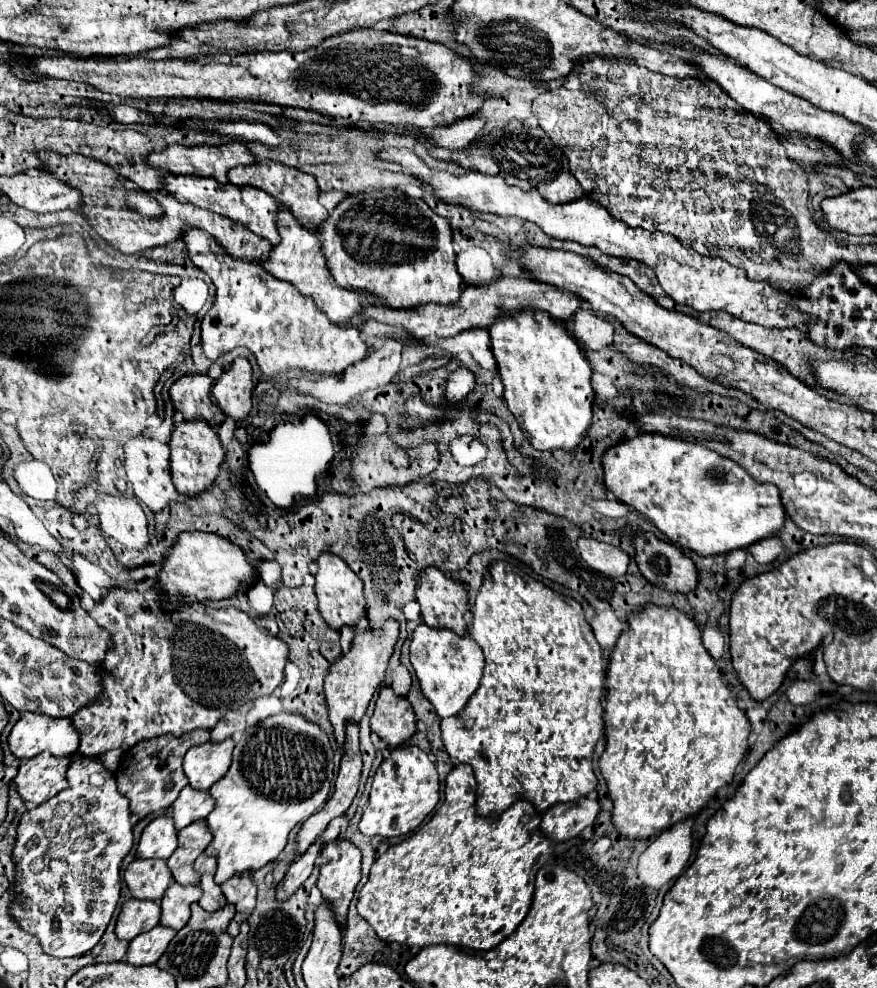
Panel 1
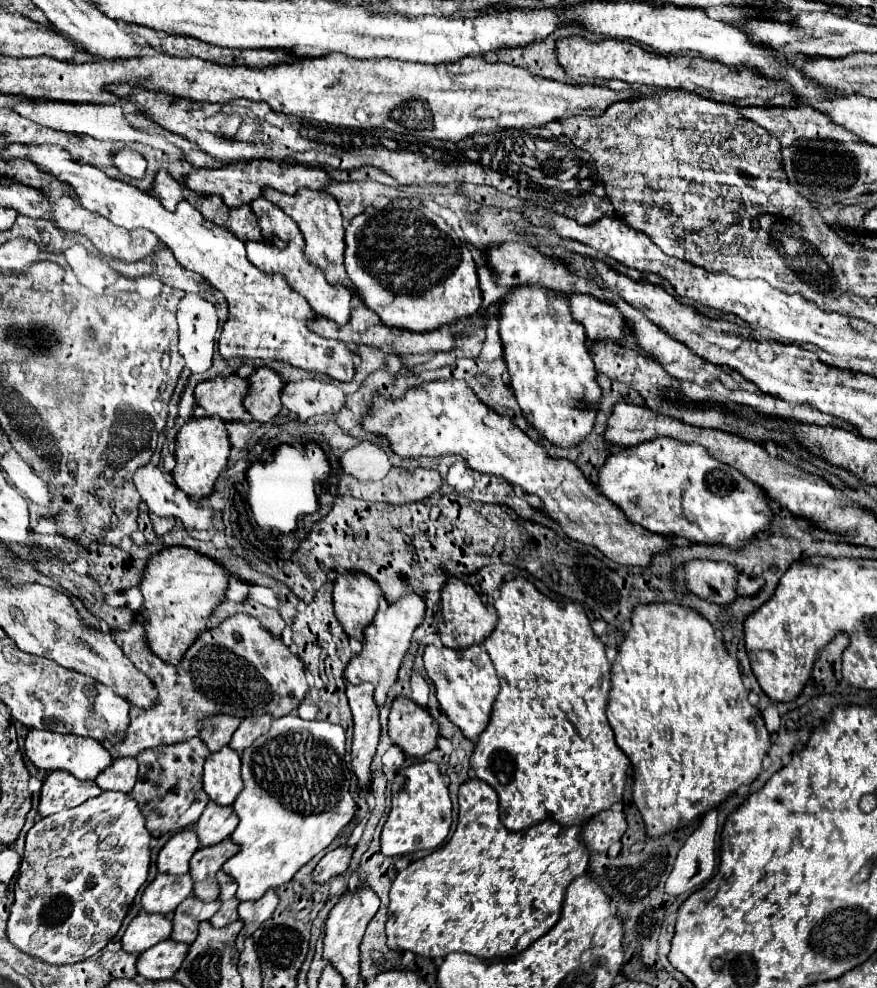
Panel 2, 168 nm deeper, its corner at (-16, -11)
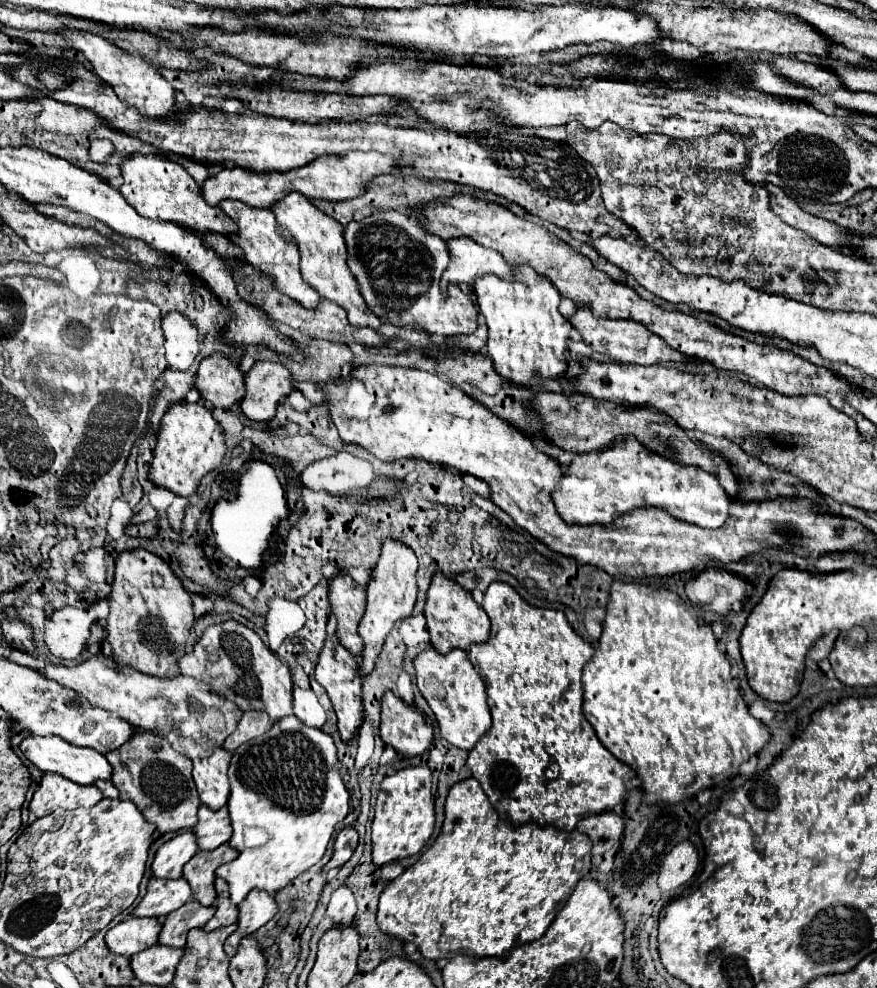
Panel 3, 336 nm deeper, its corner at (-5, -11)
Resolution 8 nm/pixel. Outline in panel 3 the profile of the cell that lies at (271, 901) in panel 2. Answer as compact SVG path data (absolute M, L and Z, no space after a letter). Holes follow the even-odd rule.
M253 889L239 905L237 931L233 931L225 943L227 955L233 957L239 947L239 941L243 937L251 935L253 931L257 931L261 925L265 925L275 913L277 913L277 903L275 903L273 895L269 895L267 891L261 891L261 889Z

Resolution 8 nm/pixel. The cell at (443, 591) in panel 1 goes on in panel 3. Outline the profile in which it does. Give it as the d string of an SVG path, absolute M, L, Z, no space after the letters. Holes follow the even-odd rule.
M435 573L431 587L427 591L425 603L425 619L431 635L431 645L439 653L449 653L453 649L469 649L473 643L483 643L489 637L489 617L487 613L473 601L471 593L465 591L459 583L447 579L443 573Z

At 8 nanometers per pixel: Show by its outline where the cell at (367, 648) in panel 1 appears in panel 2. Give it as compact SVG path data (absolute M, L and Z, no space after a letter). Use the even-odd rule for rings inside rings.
M412 593L400 597L396 603L390 603L386 611L378 611L374 621L364 629L364 649L362 649L362 653L352 657L346 671L344 671L346 681L350 681L352 685L370 681L376 687L374 689L374 701L378 705L384 705L386 691L398 679L398 669L400 669L402 657L406 655L406 651L410 647L410 639L412 639L414 629L424 619L424 611L426 611L424 597L412 595Z

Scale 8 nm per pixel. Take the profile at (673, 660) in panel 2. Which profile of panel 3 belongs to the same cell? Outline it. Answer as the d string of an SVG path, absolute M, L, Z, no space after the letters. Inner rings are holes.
M623 581L613 583L607 617L603 621L603 635L599 639L599 645L597 645L593 657L585 665L581 681L583 681L583 691L585 691L583 693L583 713L585 713L587 721L593 725L599 741L607 747L607 751L611 751L619 761L627 763L637 773L637 777L641 781L645 803L683 803L687 799L693 799L701 791L711 789L717 783L735 777L739 773L741 763L745 763L749 757L757 755L761 751L761 747L769 741L769 729L749 715L747 703L743 701L739 689L733 685L731 665L727 661L727 655L723 651L719 651L717 639L715 639L709 623L705 623L701 617L697 617L677 593L667 591L667 589L653 589L653 587L647 587L641 583L623 583Z

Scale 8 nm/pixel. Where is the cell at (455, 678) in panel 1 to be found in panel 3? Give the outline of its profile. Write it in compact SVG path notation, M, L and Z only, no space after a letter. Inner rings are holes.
M433 647L421 651L415 661L415 679L421 695L433 709L439 731L443 739L447 739L451 745L459 749L471 749L481 735L485 735L491 727L491 711L487 705L487 693L481 681L481 675L477 675L473 663L469 661L467 651L455 649L447 655L441 655Z

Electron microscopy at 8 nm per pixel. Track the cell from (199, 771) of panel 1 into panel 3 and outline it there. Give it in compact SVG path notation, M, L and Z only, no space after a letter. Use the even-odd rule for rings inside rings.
M219 747L213 755L193 761L193 779L199 791L199 799L209 809L221 809L229 799L229 767L231 753Z

